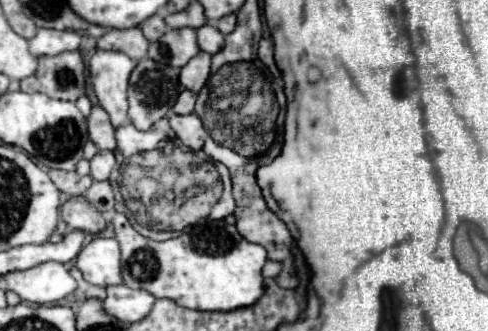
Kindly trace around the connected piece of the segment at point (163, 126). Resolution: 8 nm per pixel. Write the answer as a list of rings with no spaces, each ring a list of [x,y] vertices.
[[[159,119],[151,129],[147,131],[139,131],[135,129],[133,125],[125,125],[125,127],[119,127],[115,137],[117,137],[117,147],[115,147],[115,157],[131,157],[135,153],[141,153],[141,151],[149,151],[149,149],[155,149],[159,141],[165,141],[165,139],[171,139],[171,133],[169,133],[169,121],[167,119]]]

